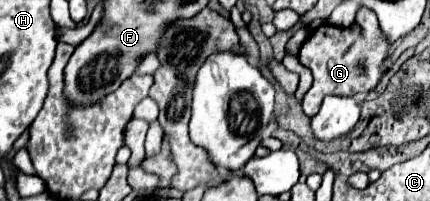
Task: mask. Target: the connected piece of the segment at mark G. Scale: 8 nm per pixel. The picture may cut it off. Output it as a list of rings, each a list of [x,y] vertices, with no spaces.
[[[356,19],[356,23],[362,27],[362,31],[356,31],[350,27],[342,29],[342,27],[324,23],[318,29],[314,29],[312,35],[302,43],[298,59],[314,73],[312,89],[302,99],[302,107],[308,117],[318,113],[320,103],[326,95],[352,97],[356,93],[368,93],[378,85],[384,73],[380,65],[386,59],[388,43],[380,33],[378,23],[370,23],[370,19]]]

